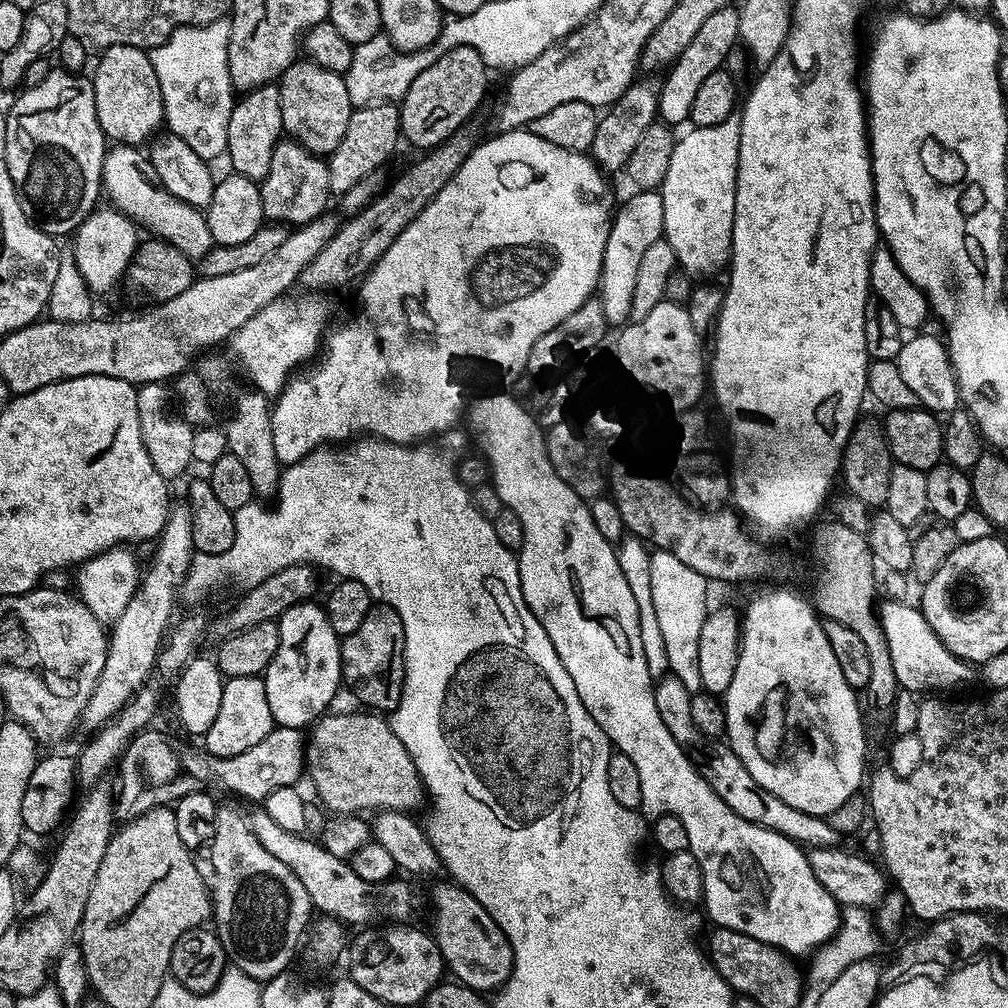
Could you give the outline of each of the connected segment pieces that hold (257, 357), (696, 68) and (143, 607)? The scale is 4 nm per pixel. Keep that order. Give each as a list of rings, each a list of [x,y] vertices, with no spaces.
[[[312,294],[292,295],[285,295],[258,310],[258,314],[254,314],[254,318],[250,318],[250,322],[246,322],[246,326],[242,326],[230,338],[234,360],[236,355],[235,363],[240,363],[248,371],[252,379],[251,387],[269,398],[279,396],[288,377],[321,351],[329,327],[328,308],[320,301],[323,299]]]
[[[735,7],[718,10],[718,14],[710,14],[698,34],[694,34],[694,42],[682,50],[676,63],[667,69],[660,88],[659,119],[669,126],[685,123],[690,110],[694,106],[694,97],[698,95],[698,86],[710,74],[721,71],[725,67],[724,59],[732,52],[732,47],[740,40],[740,13]]]
[[[160,592],[154,593],[153,596],[137,594],[130,598],[126,610],[111,627],[106,666],[102,666],[102,674],[84,708],[82,724],[90,730],[97,730],[114,719],[130,703],[135,693],[149,683],[148,675],[153,675],[156,657],[170,628],[168,615],[171,612],[171,602],[164,600]]]

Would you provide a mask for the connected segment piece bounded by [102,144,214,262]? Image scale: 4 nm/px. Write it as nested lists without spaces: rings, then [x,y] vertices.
[[[116,144],[105,151],[103,191],[112,199],[109,201],[141,229],[149,228],[155,239],[178,246],[178,250],[182,250],[182,254],[189,256],[193,262],[200,261],[214,247],[207,215],[201,209],[174,198],[174,194],[166,191],[147,171],[144,173],[136,165],[146,160],[145,153],[140,151],[139,147],[131,144]]]

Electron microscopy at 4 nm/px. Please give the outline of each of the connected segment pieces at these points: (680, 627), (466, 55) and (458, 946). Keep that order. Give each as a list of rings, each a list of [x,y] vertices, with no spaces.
[[[659,550],[650,558],[650,594],[654,597],[655,617],[662,630],[666,646],[668,672],[674,675],[692,693],[701,691],[702,670],[698,670],[698,638],[702,634],[702,622],[708,617],[709,581],[698,570],[690,570],[686,562],[674,558],[674,554]]]
[[[458,46],[444,52],[414,82],[410,90],[399,101],[400,130],[405,141],[409,140],[420,150],[431,150],[443,144],[449,136],[461,131],[464,123],[472,116],[472,111],[484,100],[488,88],[490,69],[470,46]]]
[[[452,882],[438,885],[432,896],[434,904],[434,926],[433,935],[443,956],[445,969],[457,983],[464,984],[470,989],[479,992],[490,992],[498,990],[508,980],[513,970],[513,950],[510,949],[509,940],[502,934],[501,928],[490,917],[476,898],[468,891]]]

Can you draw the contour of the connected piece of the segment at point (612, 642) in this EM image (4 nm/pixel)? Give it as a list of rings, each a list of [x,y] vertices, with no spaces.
[[[496,390],[493,392],[496,392],[493,396],[480,396],[477,400],[475,397],[467,405],[466,424],[468,420],[469,429],[467,428],[467,431],[470,433],[474,444],[481,448],[477,449],[488,462],[490,483],[496,489],[501,505],[510,509],[514,514],[518,514],[518,522],[522,522],[524,541],[518,549],[522,598],[526,598],[526,606],[530,606],[534,618],[538,618],[538,622],[542,622],[546,634],[550,634],[550,642],[554,642],[554,650],[558,654],[562,666],[566,666],[566,674],[570,674],[570,678],[574,678],[574,690],[578,690],[578,698],[582,698],[582,706],[586,706],[586,710],[592,715],[594,722],[598,722],[601,731],[605,732],[608,739],[612,741],[615,751],[625,752],[630,758],[630,762],[634,762],[635,768],[638,769],[638,783],[642,785],[640,808],[645,813],[652,812],[651,814],[656,816],[674,814],[678,818],[682,818],[682,826],[686,826],[686,834],[690,834],[688,851],[695,854],[698,858],[698,866],[702,866],[702,878],[704,879],[702,908],[706,916],[706,911],[708,911],[709,918],[713,920],[711,923],[715,927],[729,928],[730,930],[738,930],[742,934],[750,934],[750,938],[758,938],[758,942],[766,942],[770,946],[780,948],[793,958],[806,955],[811,948],[817,947],[816,949],[819,949],[840,931],[842,923],[841,905],[837,904],[836,899],[826,890],[826,886],[822,886],[822,882],[818,882],[818,878],[808,861],[805,849],[801,845],[795,844],[794,841],[787,840],[782,834],[778,834],[774,830],[766,830],[754,822],[746,822],[746,818],[738,818],[738,814],[734,814],[734,810],[730,810],[730,806],[726,806],[726,802],[722,802],[722,798],[718,798],[718,794],[714,794],[714,790],[708,785],[706,778],[702,778],[702,774],[696,769],[692,759],[684,753],[684,747],[676,741],[674,734],[670,734],[670,730],[666,730],[666,722],[662,722],[662,718],[658,718],[658,706],[654,706],[656,689],[654,687],[654,678],[646,666],[646,655],[643,654],[642,650],[642,630],[640,629],[638,602],[634,602],[634,594],[630,591],[630,585],[626,583],[626,574],[622,574],[622,566],[620,565],[617,549],[606,538],[602,538],[598,526],[594,526],[592,510],[586,503],[585,497],[577,494],[561,478],[558,470],[554,470],[554,466],[548,457],[545,429],[536,421],[535,416],[532,415],[525,405],[523,408],[514,397],[507,396],[504,393],[507,391]]]

